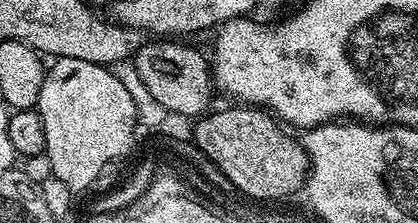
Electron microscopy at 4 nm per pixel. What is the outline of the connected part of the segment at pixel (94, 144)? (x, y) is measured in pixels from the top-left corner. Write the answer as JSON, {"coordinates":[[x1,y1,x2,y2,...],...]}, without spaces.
{"coordinates":[[61,56,47,65,36,108,46,126,46,153,52,175,62,178,73,194,84,192,104,172,107,164,120,160,136,140,136,107,126,86,118,82,111,67]]}

